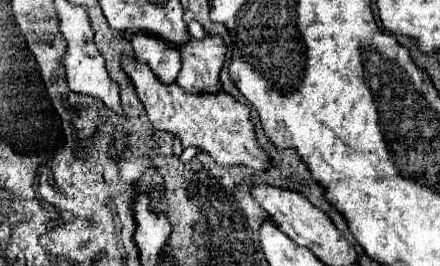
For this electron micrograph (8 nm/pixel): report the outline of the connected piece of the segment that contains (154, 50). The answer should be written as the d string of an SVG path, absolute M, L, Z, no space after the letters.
M134 34L132 46L134 46L134 56L138 58L138 62L148 64L150 70L164 84L176 82L182 62L180 62L180 52L172 48L172 44L164 44L146 34Z

